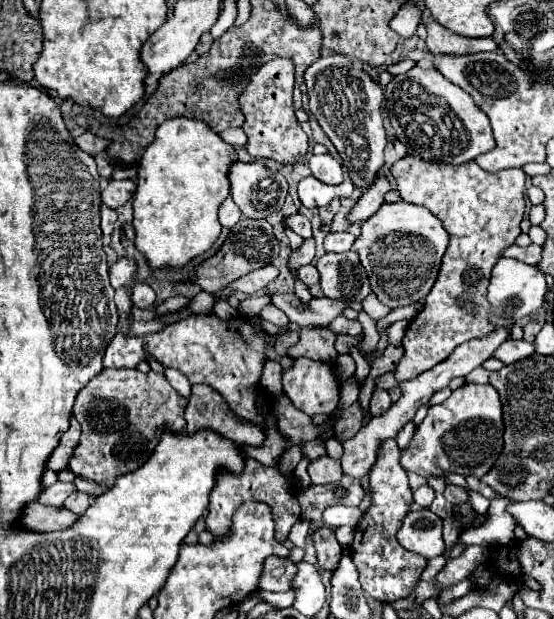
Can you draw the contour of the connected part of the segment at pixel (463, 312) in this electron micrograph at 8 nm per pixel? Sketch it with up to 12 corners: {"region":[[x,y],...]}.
{"region":[[391,167],[451,237],[399,381],[495,329],[491,269],[521,233],[523,169]]}

